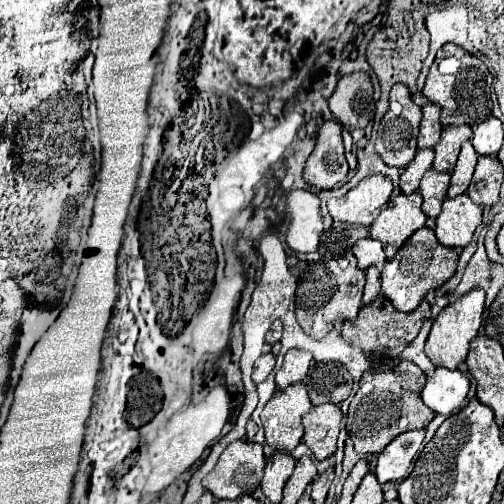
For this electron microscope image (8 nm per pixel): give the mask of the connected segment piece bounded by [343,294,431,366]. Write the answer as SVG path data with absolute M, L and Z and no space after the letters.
M381 294L377 300L373 300L371 304L365 304L359 314L357 314L357 320L355 322L345 322L343 324L343 338L359 348L363 348L369 358L373 360L373 366L381 366L381 360L387 360L387 358L379 358L379 354L387 354L389 360L395 360L395 356L399 356L405 346L419 334L423 322L431 316L429 312L429 302L421 302L413 312L399 312L391 306L391 302Z

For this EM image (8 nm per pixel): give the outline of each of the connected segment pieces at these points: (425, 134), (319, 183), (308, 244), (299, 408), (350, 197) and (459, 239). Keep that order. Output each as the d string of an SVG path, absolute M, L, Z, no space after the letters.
M433 102L423 104L421 130L419 130L419 136L417 136L419 148L433 148L439 142L439 136L441 136L441 130L443 130L439 116L441 116L439 104L433 104Z
M329 120L319 128L317 144L305 164L303 178L315 190L331 190L345 180L347 172L349 166L343 154L341 124L337 120Z
M291 190L287 194L287 208L291 224L287 230L287 244L295 252L315 252L323 232L323 218L319 198L309 190Z
M303 382L291 384L285 390L277 390L261 412L265 428L265 442L275 450L291 452L303 436L301 418L311 410L307 386Z
M383 174L367 176L345 196L331 198L327 202L329 214L333 216L333 220L371 226L371 222L379 216L381 206L391 198L391 192L393 184L389 176Z
M467 194L445 198L443 210L437 216L437 226L435 226L439 244L465 248L471 242L475 228L481 224L481 212L483 208L471 202Z

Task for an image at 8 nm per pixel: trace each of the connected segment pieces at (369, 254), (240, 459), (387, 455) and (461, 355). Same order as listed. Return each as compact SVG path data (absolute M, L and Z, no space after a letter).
M365 238L355 242L353 246L353 254L357 256L357 264L359 268L369 268L369 266L377 266L381 268L385 264L385 252L383 252L383 244L379 240L373 238Z
M237 440L225 448L215 468L203 478L203 486L215 498L235 500L255 492L255 488L261 484L263 470L263 446L247 440Z
M415 428L399 434L393 438L387 448L379 454L377 460L377 480L383 482L397 482L405 480L413 468L415 456L421 450L421 442L425 438L425 428Z
M473 288L473 292L463 294L461 298L457 298L439 312L439 316L433 320L433 328L425 344L425 354L435 366L447 366L455 370L461 362L465 362L469 342L477 336L479 326L483 322L483 306L485 306L485 292L481 288Z

